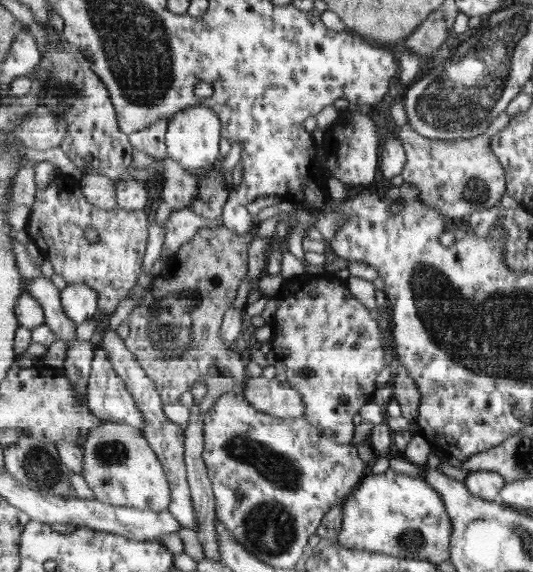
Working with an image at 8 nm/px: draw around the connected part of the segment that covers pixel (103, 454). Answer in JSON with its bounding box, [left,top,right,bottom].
[82,421,172,510]

